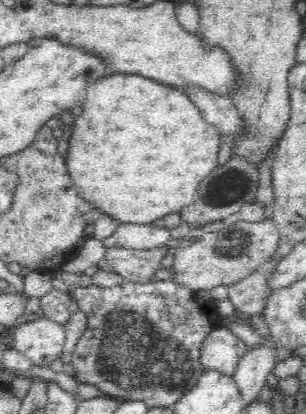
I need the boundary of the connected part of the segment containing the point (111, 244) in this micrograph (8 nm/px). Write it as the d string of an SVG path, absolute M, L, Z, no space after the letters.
M117 223L117 229L101 241L106 248L134 248L150 250L166 245L172 238L168 227L158 227L151 224Z

